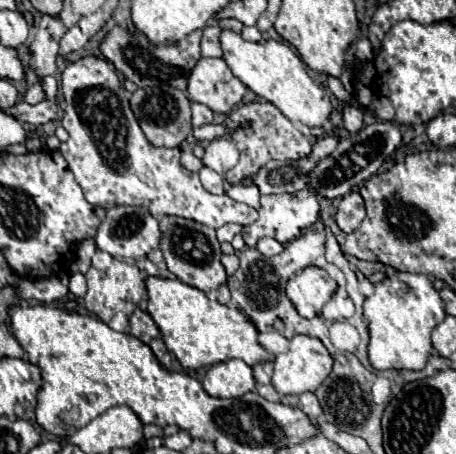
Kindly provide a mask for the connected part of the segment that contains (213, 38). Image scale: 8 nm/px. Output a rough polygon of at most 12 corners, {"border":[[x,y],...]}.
{"border":[[224,19],[202,29],[202,57],[222,57],[220,33],[242,31],[236,19]]}

